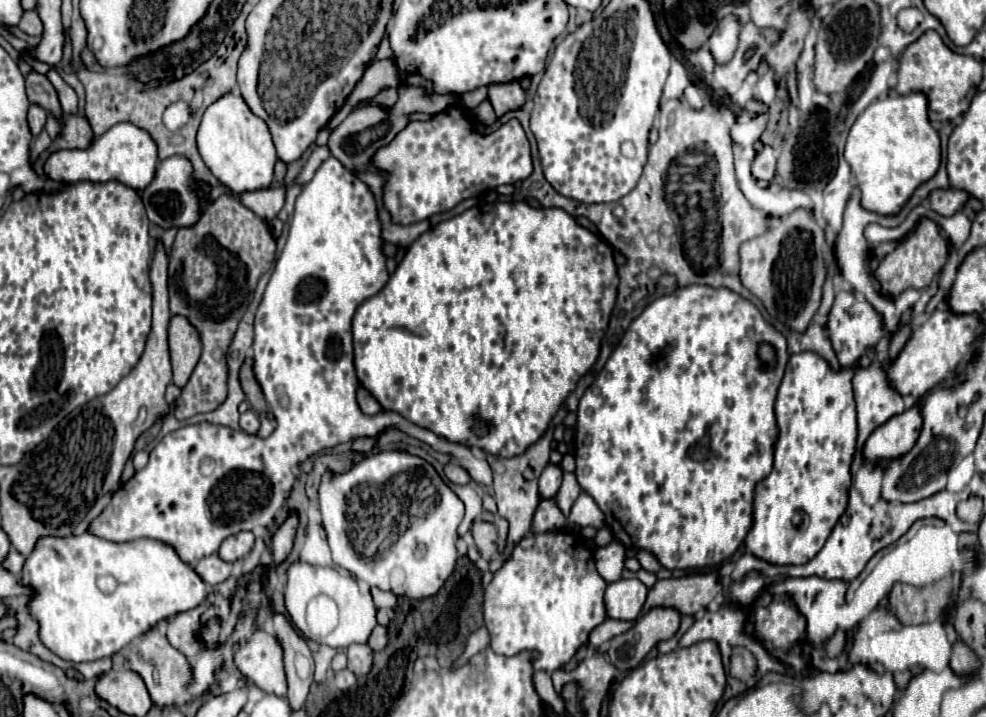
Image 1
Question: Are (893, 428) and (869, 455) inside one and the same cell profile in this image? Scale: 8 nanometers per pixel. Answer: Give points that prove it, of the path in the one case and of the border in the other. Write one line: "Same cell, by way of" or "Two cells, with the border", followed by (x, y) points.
Same cell, by way of (889, 446)

